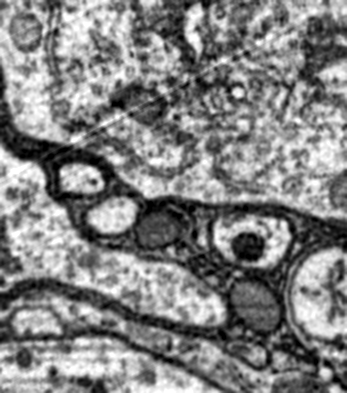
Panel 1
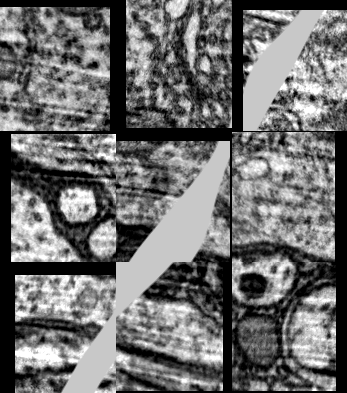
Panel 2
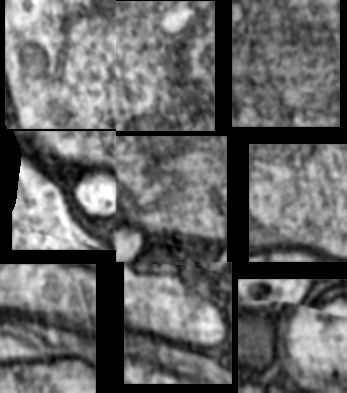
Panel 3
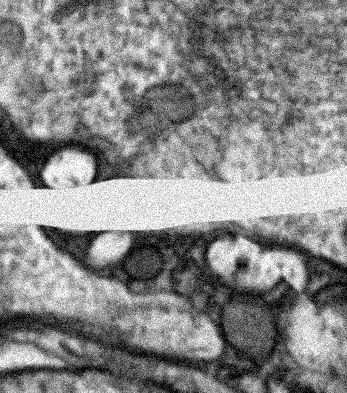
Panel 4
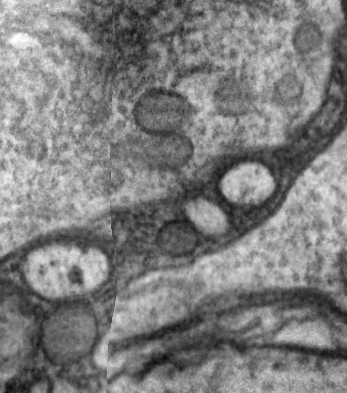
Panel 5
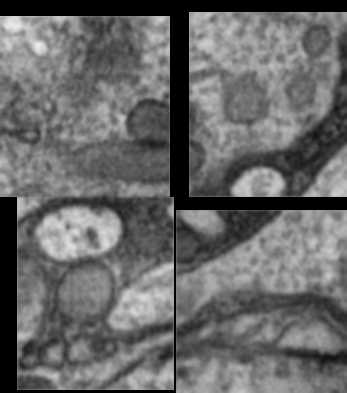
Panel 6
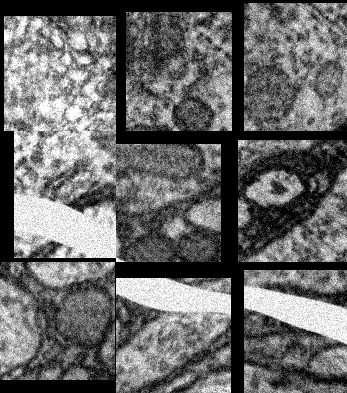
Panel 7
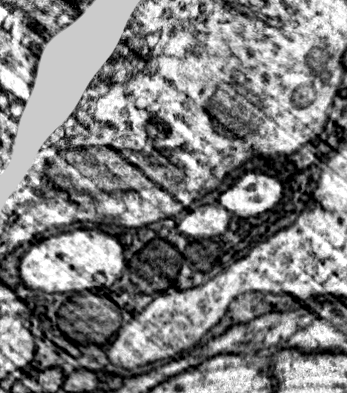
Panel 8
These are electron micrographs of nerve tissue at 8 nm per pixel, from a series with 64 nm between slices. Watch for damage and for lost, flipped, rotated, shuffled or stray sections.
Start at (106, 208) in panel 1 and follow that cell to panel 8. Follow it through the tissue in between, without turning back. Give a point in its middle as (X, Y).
(209, 221)

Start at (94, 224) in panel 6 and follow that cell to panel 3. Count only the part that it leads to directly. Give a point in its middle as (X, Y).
(277, 284)

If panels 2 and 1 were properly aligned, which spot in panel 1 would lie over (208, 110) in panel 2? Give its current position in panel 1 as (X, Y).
(213, 88)

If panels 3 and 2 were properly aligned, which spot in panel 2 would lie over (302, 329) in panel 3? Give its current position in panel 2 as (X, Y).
(306, 319)

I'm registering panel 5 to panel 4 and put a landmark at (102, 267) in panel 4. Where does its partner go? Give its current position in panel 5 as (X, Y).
(218, 243)

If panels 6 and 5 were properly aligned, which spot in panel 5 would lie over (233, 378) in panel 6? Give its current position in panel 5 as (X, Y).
(232, 370)

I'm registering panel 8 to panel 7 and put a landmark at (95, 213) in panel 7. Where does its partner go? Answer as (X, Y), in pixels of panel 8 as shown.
(66, 245)

